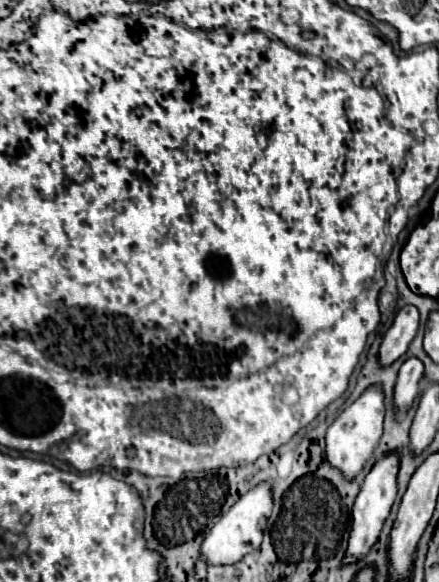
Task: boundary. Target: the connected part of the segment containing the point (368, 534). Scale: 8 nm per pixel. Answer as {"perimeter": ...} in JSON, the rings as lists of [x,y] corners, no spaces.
{"perimeter":[[[387,455],[381,461],[377,461],[373,465],[373,469],[367,473],[367,477],[363,481],[363,487],[361,487],[361,493],[357,495],[357,501],[353,505],[353,513],[351,513],[353,515],[353,527],[351,527],[351,533],[349,533],[349,543],[347,543],[345,557],[341,561],[343,565],[357,563],[377,543],[381,527],[383,527],[385,519],[389,517],[391,505],[393,505],[395,495],[397,495],[397,481],[395,481],[397,469],[399,469],[399,457],[397,455]]]}

